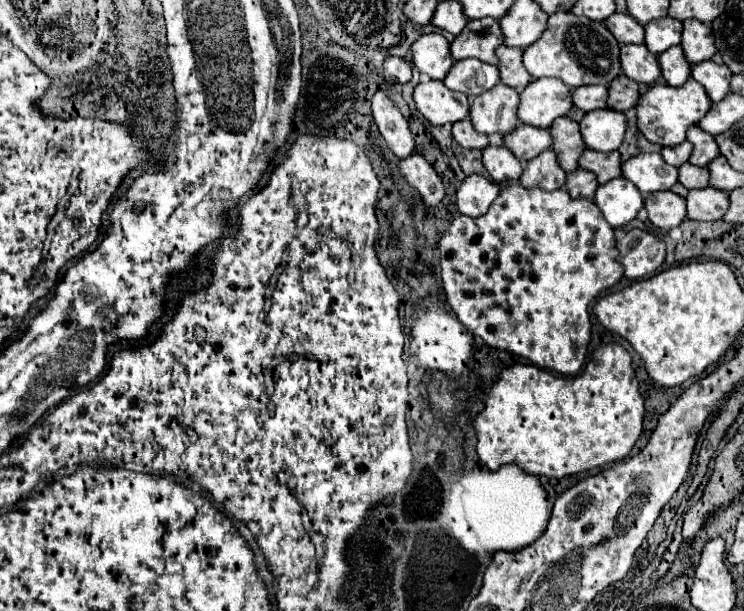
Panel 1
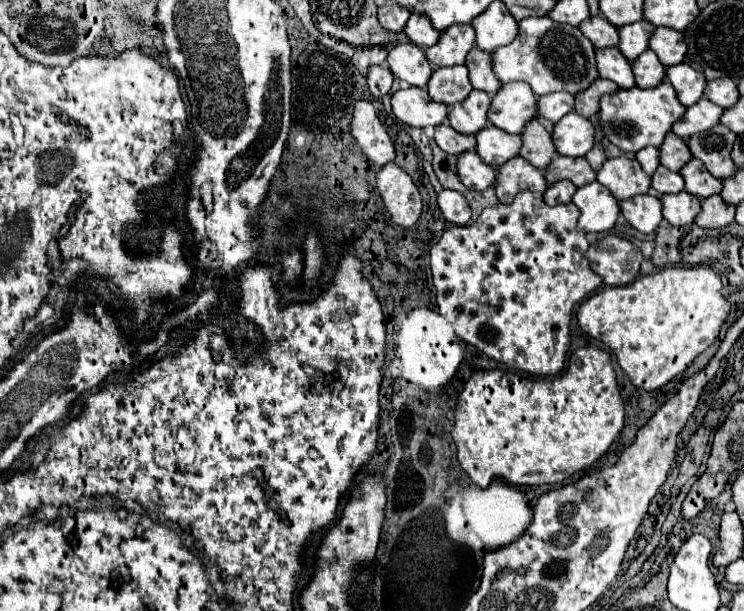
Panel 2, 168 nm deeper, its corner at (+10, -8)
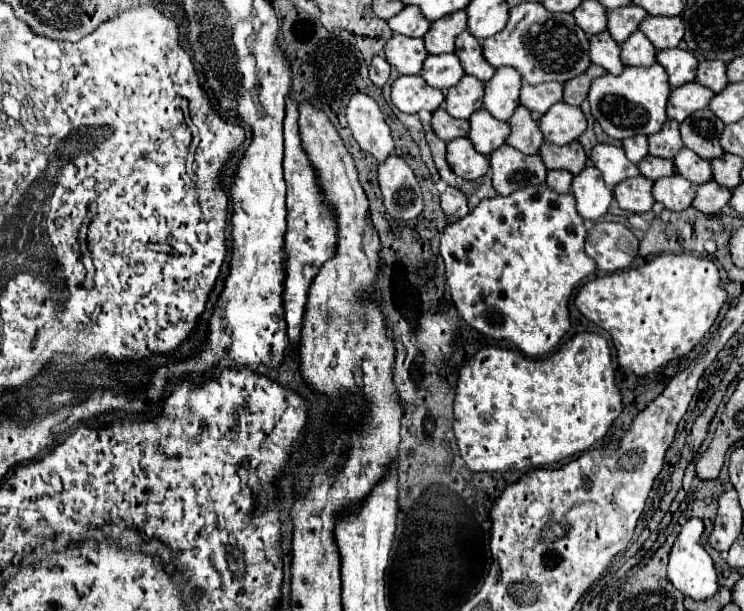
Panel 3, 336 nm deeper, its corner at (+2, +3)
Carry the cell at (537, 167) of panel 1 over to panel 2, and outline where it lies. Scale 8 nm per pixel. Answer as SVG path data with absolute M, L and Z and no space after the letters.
M522 156L508 160L500 170L496 178L496 196L500 202L510 204L518 192L530 190L534 194L544 194L548 188L548 182L544 174L534 168L528 160Z

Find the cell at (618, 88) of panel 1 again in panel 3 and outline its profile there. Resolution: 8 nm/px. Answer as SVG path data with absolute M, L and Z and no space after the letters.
M590 65L590 69L586 69L586 73L582 73L582 75L578 75L578 77L574 77L574 79L564 83L564 97L562 97L562 101L568 103L568 105L580 105L586 99L586 95L588 95L590 81L594 77L604 75L604 73L606 73L606 69L602 69L598 65Z

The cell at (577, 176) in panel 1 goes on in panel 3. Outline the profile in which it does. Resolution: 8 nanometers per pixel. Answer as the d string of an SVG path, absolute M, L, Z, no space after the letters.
M548 171L546 177L546 187L556 191L556 193L570 193L570 183L572 183L572 173L568 171Z

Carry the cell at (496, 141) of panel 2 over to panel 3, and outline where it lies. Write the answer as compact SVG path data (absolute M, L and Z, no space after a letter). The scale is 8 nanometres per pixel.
M478 109L470 119L468 139L474 149L482 155L490 155L494 149L504 145L506 137L510 135L510 125L506 121L498 121L486 113L486 109Z

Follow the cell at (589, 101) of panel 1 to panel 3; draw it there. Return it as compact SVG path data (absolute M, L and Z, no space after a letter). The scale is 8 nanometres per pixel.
M556 81L542 85L522 85L520 103L530 111L546 113L558 101L562 101L562 85Z

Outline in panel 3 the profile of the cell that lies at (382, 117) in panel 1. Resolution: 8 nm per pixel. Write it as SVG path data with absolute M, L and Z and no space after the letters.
M356 93L350 97L346 105L346 123L360 149L370 153L376 161L384 161L392 153L394 141L390 127L386 125L376 101L368 95Z

